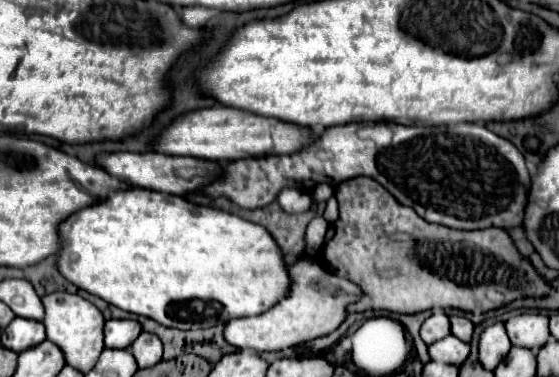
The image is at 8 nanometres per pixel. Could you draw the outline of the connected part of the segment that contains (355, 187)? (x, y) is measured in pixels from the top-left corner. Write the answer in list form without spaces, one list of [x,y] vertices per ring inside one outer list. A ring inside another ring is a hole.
[[[357,176],[357,178],[351,178],[351,180],[341,182],[341,184],[337,186],[335,198],[337,198],[337,202],[339,202],[339,220],[333,224],[333,238],[325,244],[325,248],[321,250],[321,254],[323,254],[325,266],[327,266],[335,276],[341,276],[341,278],[351,280],[351,282],[357,284],[357,286],[361,288],[361,292],[363,292],[361,300],[357,300],[355,304],[349,304],[349,306],[347,306],[347,312],[387,310],[387,312],[399,312],[399,314],[415,314],[415,312],[421,312],[421,310],[429,310],[429,308],[441,306],[441,308],[457,308],[457,310],[481,314],[481,312],[487,312],[487,310],[493,310],[493,308],[501,308],[503,304],[513,302],[513,300],[525,296],[525,272],[535,272],[535,270],[533,270],[533,266],[531,266],[527,260],[523,260],[523,258],[519,256],[519,252],[515,250],[511,238],[507,236],[507,232],[505,232],[503,228],[485,228],[485,230],[461,232],[461,230],[453,230],[453,228],[439,226],[439,224],[429,224],[429,222],[421,220],[421,218],[413,212],[413,208],[399,204],[377,180],[367,178],[367,176]]]

